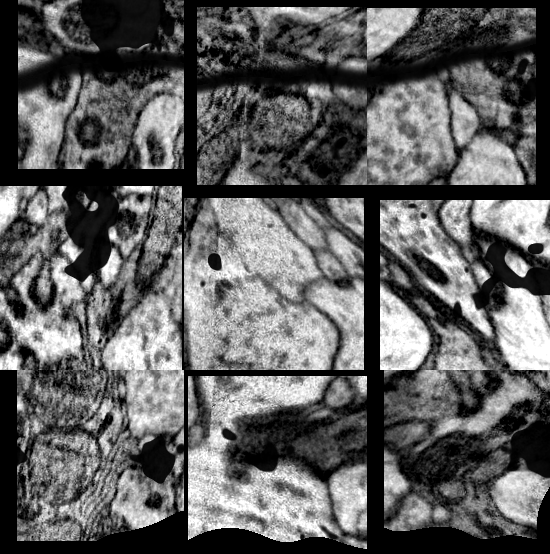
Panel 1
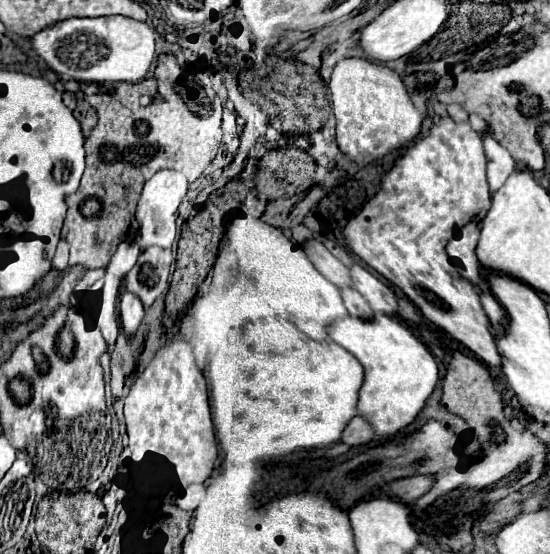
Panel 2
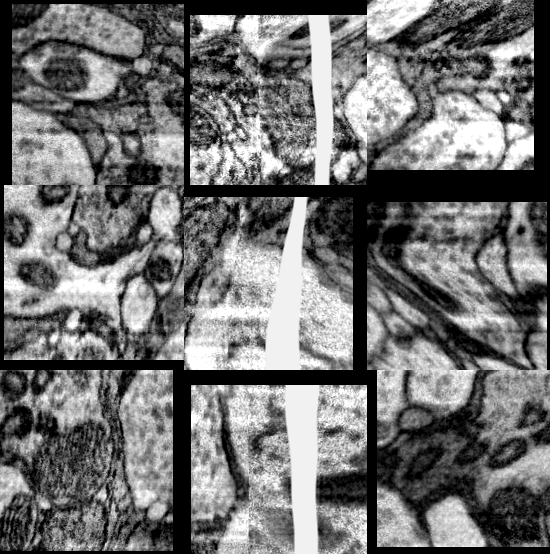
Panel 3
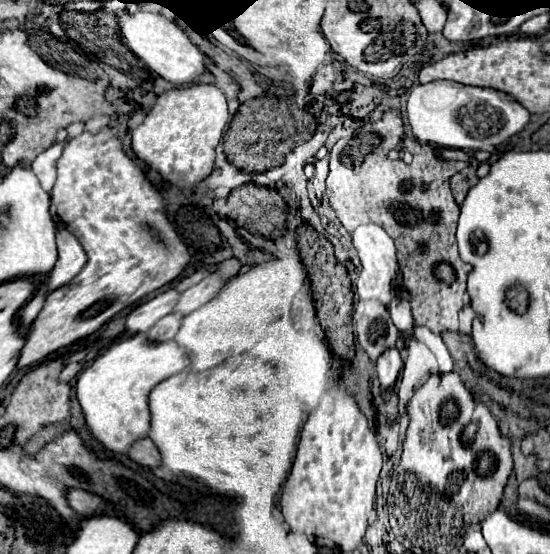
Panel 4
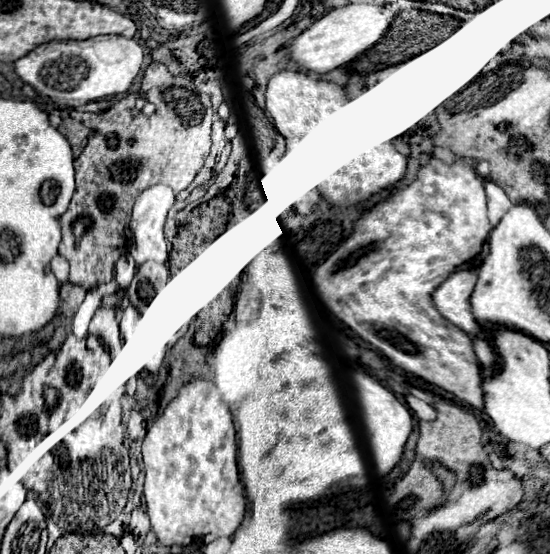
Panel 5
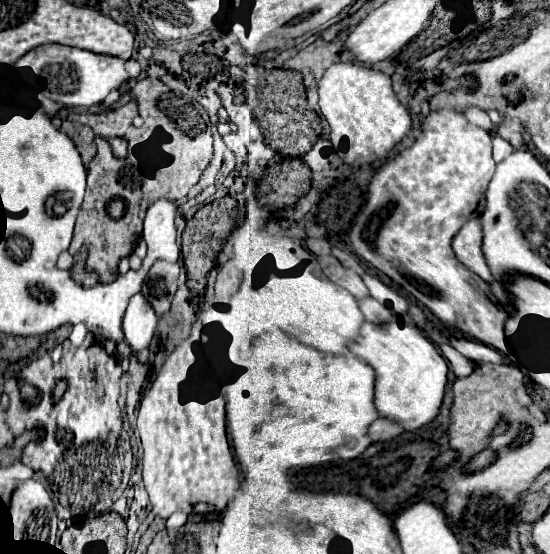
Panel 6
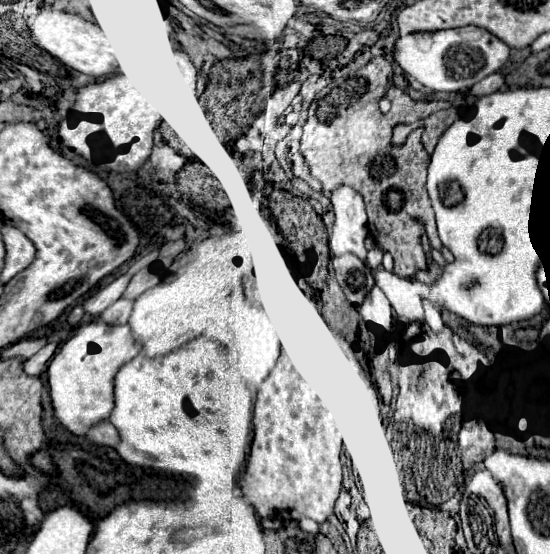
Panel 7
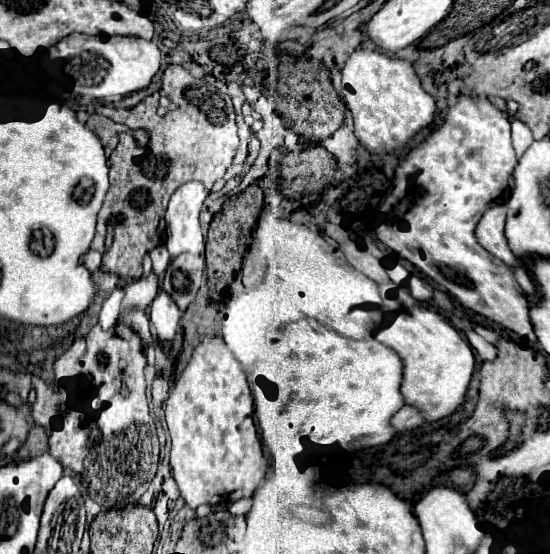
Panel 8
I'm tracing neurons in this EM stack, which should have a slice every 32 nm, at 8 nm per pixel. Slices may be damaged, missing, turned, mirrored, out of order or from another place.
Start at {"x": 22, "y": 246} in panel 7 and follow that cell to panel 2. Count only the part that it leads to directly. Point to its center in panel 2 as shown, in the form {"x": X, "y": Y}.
{"x": 461, "y": 251}

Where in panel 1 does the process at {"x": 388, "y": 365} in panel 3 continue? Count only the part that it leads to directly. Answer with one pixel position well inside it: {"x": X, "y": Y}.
{"x": 392, "y": 340}

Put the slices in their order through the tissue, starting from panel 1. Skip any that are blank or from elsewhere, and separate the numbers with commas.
1, 2, 4, 5, 8, 7, 6, 3

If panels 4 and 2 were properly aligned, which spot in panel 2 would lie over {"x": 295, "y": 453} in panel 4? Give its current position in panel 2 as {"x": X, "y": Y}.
{"x": 210, "y": 408}

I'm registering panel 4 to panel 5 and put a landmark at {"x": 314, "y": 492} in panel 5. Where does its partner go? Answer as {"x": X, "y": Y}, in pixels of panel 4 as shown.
{"x": 212, "y": 484}

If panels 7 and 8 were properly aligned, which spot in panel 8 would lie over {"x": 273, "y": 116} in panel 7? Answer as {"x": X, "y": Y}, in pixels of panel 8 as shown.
{"x": 264, "y": 116}

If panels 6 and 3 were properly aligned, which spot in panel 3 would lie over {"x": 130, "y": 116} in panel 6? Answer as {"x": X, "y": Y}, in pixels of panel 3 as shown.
{"x": 141, "y": 113}

